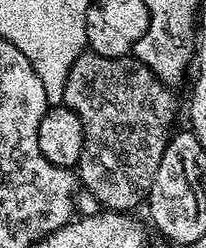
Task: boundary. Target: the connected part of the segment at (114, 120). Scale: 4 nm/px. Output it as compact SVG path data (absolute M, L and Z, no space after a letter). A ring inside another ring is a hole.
M93 51L82 52L67 74L64 107L79 114L83 122L83 154L75 169L80 183L98 200L105 210L128 213L136 204L144 205L149 195L151 182L159 171L159 158L169 145L169 123L177 112L174 89L161 81L143 61L126 54L119 57L104 57Z

